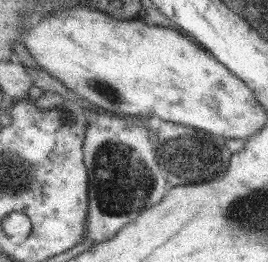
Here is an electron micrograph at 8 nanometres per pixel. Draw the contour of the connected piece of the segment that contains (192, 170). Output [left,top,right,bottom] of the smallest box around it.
[154,120,232,184]

